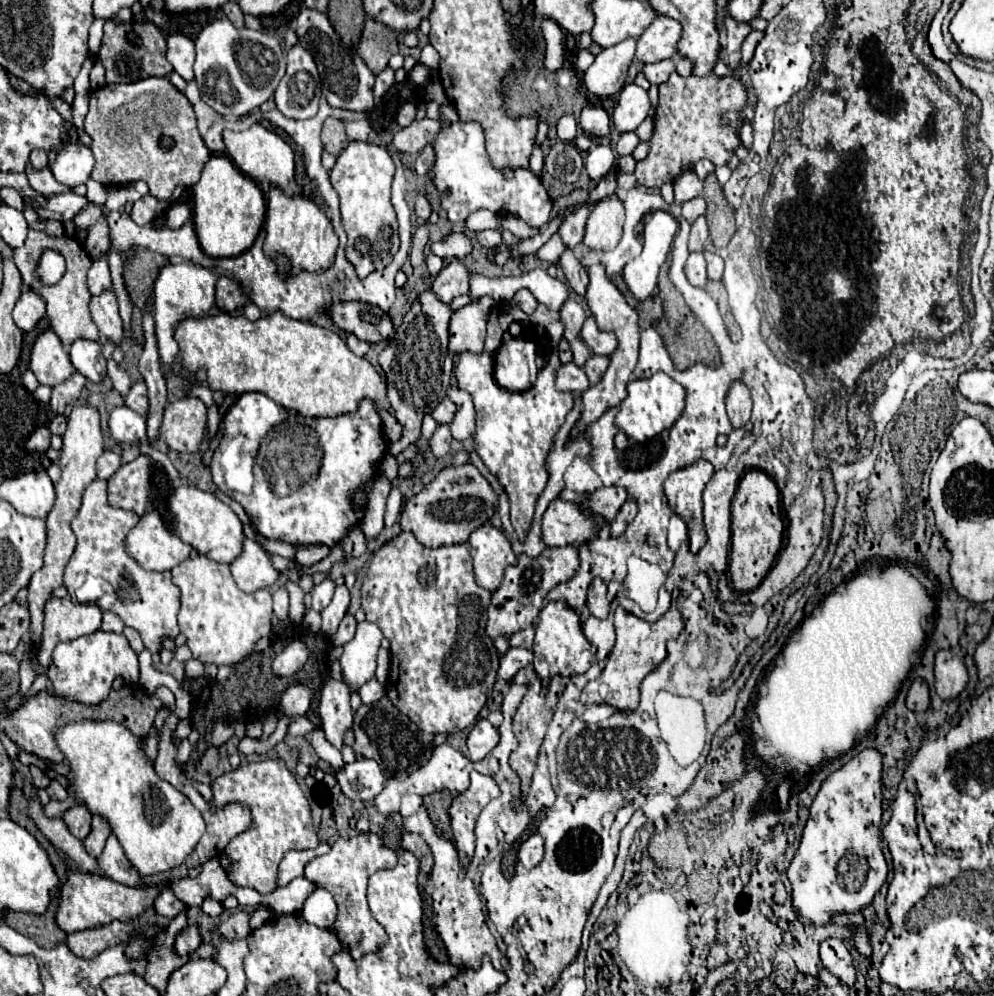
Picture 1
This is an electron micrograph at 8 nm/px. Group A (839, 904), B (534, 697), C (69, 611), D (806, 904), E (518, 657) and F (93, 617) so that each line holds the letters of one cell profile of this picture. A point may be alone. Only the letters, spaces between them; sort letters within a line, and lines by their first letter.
A D
B
C F
E

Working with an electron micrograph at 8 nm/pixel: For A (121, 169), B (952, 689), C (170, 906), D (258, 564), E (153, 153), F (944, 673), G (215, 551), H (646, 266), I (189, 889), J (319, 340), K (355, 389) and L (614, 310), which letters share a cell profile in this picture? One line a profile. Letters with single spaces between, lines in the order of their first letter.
A E
B F
C
D
G
H
I
J K
L

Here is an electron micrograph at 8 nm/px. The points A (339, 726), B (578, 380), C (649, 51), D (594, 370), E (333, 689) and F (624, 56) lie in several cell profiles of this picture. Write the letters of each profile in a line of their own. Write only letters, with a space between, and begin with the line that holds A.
A E
B
C
D
F

